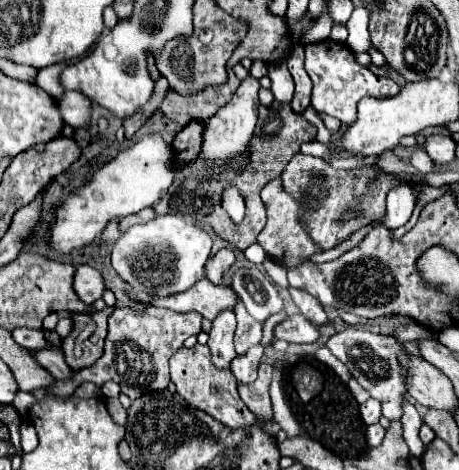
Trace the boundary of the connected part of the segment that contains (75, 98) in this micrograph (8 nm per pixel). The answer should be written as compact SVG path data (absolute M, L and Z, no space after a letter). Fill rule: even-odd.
M65 92L61 98L57 98L57 108L61 112L63 122L69 126L87 126L89 124L89 114L91 114L91 104L89 98L81 92Z

